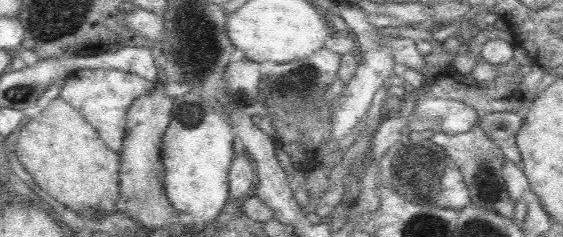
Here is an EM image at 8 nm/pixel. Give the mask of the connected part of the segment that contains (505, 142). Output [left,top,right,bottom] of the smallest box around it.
[481,112,523,162]

